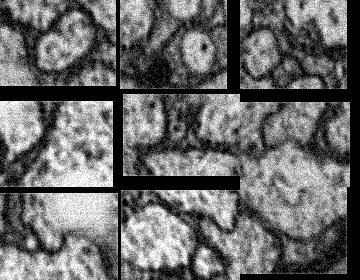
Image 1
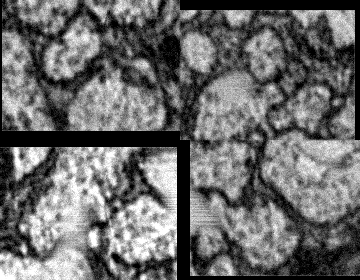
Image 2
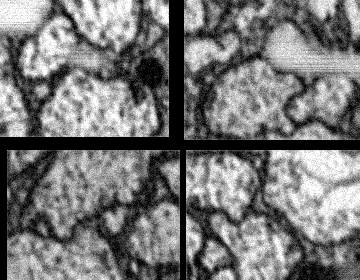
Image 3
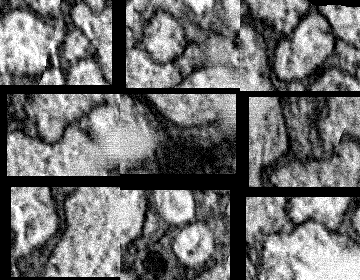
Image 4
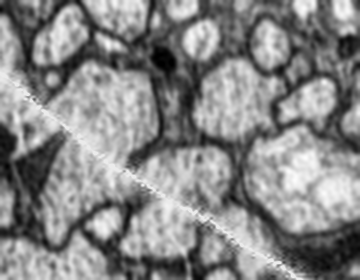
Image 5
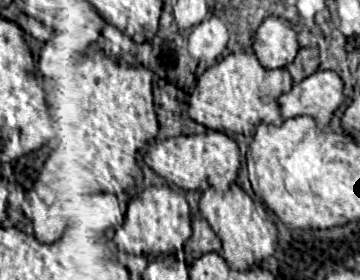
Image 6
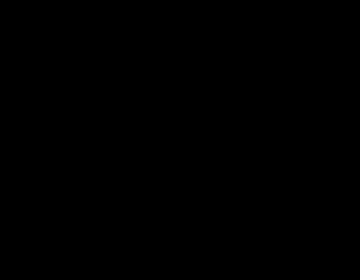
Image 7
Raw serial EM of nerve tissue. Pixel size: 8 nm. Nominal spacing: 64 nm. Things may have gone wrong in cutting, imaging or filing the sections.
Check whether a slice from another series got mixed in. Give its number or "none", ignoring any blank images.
none

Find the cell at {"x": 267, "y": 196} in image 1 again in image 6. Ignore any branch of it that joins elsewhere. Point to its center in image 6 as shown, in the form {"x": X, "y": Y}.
{"x": 305, "y": 176}

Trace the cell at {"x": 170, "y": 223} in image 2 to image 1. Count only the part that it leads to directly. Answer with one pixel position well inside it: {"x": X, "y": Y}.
{"x": 158, "y": 238}

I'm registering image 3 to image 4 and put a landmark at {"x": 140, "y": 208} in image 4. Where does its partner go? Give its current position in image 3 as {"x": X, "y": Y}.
{"x": 135, "y": 14}

